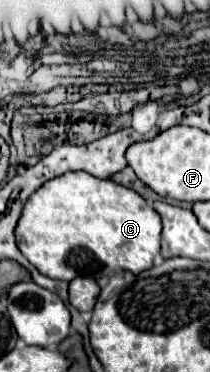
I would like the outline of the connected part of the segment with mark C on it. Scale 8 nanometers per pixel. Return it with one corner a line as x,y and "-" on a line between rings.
70,171
60,177
50,179
40,187
40,191
32,193
26,201
22,217
16,227
18,247
24,257
46,277
72,281
76,277
92,277
102,279
120,269
130,273
146,271
154,265
154,257
160,253
160,233
162,233
162,219
142,199
136,191
114,183
112,179
98,179
84,171

